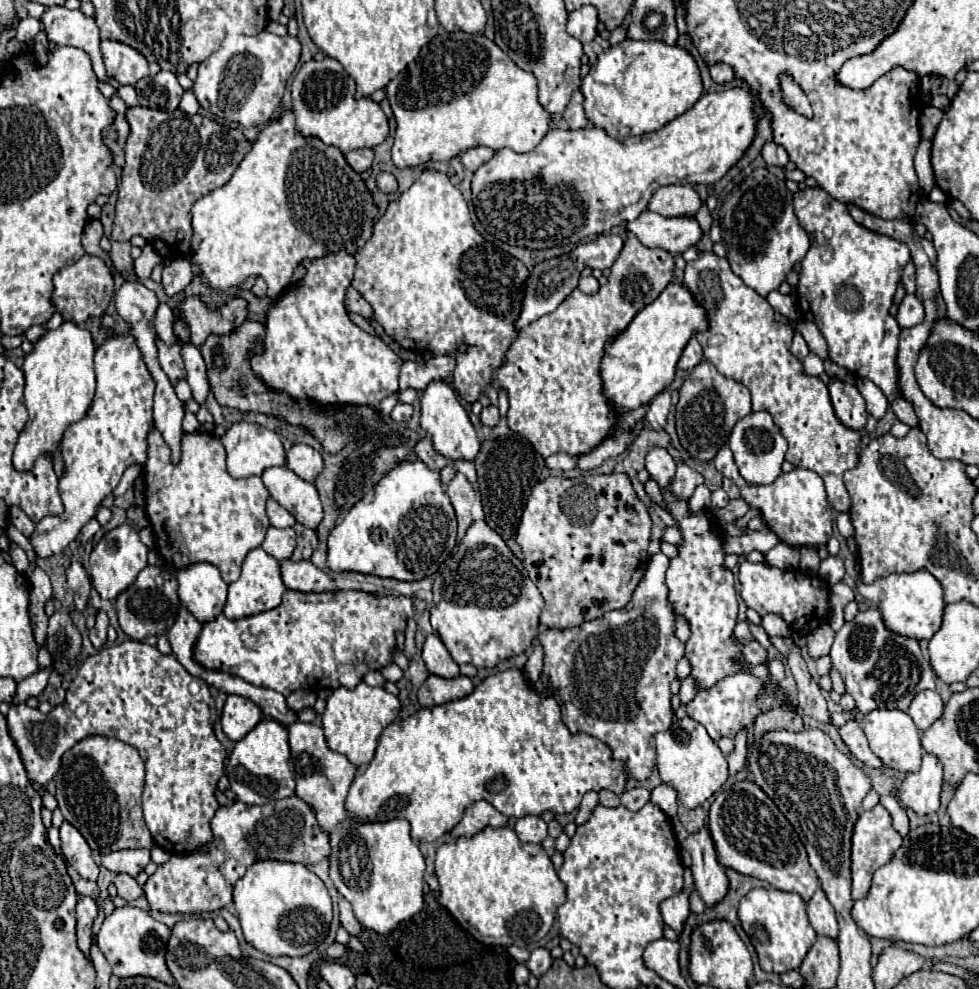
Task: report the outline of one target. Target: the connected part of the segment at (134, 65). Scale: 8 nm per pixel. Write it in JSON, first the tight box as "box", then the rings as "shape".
{"box":[102,40,150,84],"shape":[[[102,40],[102,58],[108,74],[120,84],[136,84],[150,74],[148,60],[132,46],[114,40]]]}

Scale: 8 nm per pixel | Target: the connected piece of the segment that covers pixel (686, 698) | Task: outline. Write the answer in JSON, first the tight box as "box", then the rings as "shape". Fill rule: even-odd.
{"box":[680,678,696,706],"shape":[[[686,678],[684,682],[682,682],[682,688],[680,688],[680,704],[682,706],[686,706],[692,698],[694,698],[694,694],[696,694],[696,686],[694,686],[694,682],[692,682],[692,678]]]}

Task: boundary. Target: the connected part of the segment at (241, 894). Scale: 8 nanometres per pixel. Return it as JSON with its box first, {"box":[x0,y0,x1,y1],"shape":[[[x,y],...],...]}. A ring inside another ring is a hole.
{"box":[234,860,332,956],"shape":[[[258,860],[234,886],[234,904],[244,938],[268,956],[304,956],[328,934],[332,902],[322,880],[302,864]]]}

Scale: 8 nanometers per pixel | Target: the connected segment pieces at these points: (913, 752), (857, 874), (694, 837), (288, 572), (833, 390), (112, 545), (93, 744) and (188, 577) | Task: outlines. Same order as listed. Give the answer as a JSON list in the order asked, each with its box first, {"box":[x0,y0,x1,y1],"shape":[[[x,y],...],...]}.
[{"box":[862,710,922,772],"shape":[[[872,710],[864,716],[862,722],[864,734],[868,738],[870,750],[882,760],[884,766],[896,770],[896,772],[916,772],[920,768],[922,760],[922,744],[920,744],[920,732],[914,726],[912,718],[902,710]]]},{"box":[852,804,902,900],"shape":[[[878,804],[872,810],[860,814],[852,834],[852,898],[854,900],[866,896],[872,882],[872,874],[894,856],[900,844],[902,844],[902,836],[892,828],[892,820],[886,808]]]},{"box":[682,824,728,906],"shape":[[[704,824],[698,832],[690,834],[682,842],[682,848],[688,850],[692,856],[690,870],[694,876],[694,888],[698,890],[706,906],[720,902],[726,896],[728,878],[724,874],[724,868],[718,864],[718,854],[708,824]]]},{"box":[280,560,336,592],"shape":[[[284,560],[280,564],[282,568],[282,580],[286,588],[298,590],[298,592],[336,592],[336,582],[324,574],[320,568],[316,568],[310,560]]]},{"box":[828,380,868,430],"shape":[[[832,380],[828,390],[838,420],[850,430],[862,430],[866,426],[868,412],[858,388],[842,380]]]},{"box":[90,524,148,600],"shape":[[[122,524],[118,528],[110,530],[94,546],[94,550],[90,554],[90,580],[92,580],[92,586],[96,588],[96,592],[104,600],[116,600],[118,594],[122,594],[130,584],[136,582],[138,572],[148,566],[146,556],[148,556],[148,548],[140,542],[136,528],[132,528],[130,524]]]},{"box":[54,736,154,856],"shape":[[[88,736],[86,740],[78,742],[62,756],[62,766],[54,776],[56,782],[56,800],[58,808],[66,822],[70,822],[92,846],[96,856],[110,854],[122,848],[152,848],[154,840],[150,830],[142,818],[142,788],[144,788],[144,762],[138,750],[130,744],[124,744],[116,738],[102,738],[102,736]]]},{"box":[176,562,228,622],"shape":[[[210,562],[190,564],[190,566],[182,568],[182,570],[178,570],[176,578],[178,578],[180,602],[194,614],[194,618],[198,622],[210,622],[222,612],[222,608],[226,604],[226,588],[228,588],[228,584],[222,580],[220,570],[214,564],[210,564]]]}]

